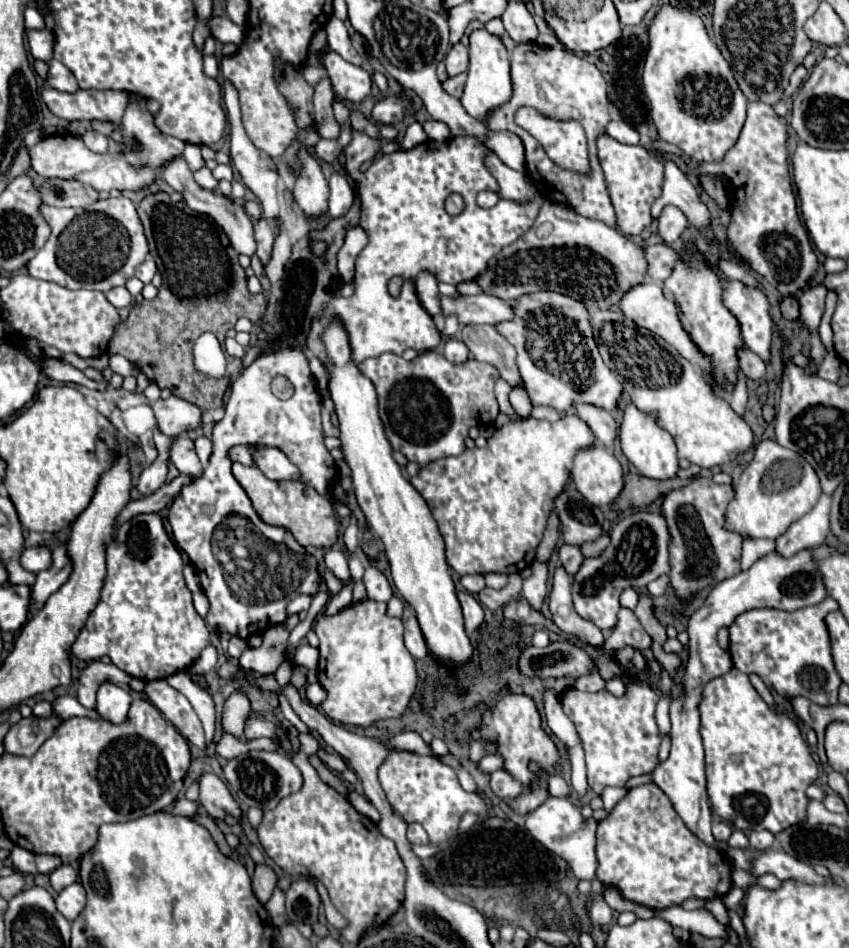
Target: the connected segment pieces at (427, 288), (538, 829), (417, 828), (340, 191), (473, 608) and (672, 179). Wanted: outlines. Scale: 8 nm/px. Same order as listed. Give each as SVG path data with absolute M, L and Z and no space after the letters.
M420 273L418 281L416 281L416 289L418 289L418 297L420 297L424 309L426 309L430 315L442 313L440 297L438 297L438 283L436 283L434 275L430 275L430 273Z
M548 797L536 811L532 811L526 817L526 829L530 831L530 835L540 841L546 849L550 849L552 853L560 855L566 863L570 863L572 873L578 879L596 879L596 821L594 817L584 819L580 809L576 805L572 805L566 799L558 799L558 797Z
M410 823L408 825L408 841L418 843L418 845L428 843L428 835L426 835L426 831L424 831L424 827L420 823Z
M334 173L330 177L330 199L328 199L328 215L338 219L346 215L354 203L354 193L344 177L344 173Z
M458 591L458 601L462 605L462 613L464 613L464 625L466 631L472 633L474 629L480 627L480 623L484 621L484 611L482 605L468 593L468 591Z
M664 161L662 197L652 205L652 219L658 219L664 205L678 205L686 213L690 225L714 241L714 233L710 229L710 213L700 201L696 187L688 181L688 177L678 169L674 161Z

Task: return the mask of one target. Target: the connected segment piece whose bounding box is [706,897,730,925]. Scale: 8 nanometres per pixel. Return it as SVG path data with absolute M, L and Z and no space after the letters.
M716 897L716 899L708 899L708 901L706 901L706 909L708 909L722 925L728 925L730 919L728 919L726 907L722 905L722 899L718 899L718 897Z

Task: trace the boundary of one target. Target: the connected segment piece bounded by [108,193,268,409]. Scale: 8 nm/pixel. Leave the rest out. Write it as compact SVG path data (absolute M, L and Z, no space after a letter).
M168 193L144 197L138 205L138 215L150 243L150 253L158 259L162 287L156 299L142 301L132 307L128 319L118 325L114 337L110 339L108 353L124 355L160 389L168 387L176 397L190 401L200 409L220 409L230 379L212 379L196 371L192 365L194 341L204 331L224 339L224 333L232 329L240 317L246 317L252 323L260 323L262 303L266 315L268 301L264 293L252 295L248 291L246 275L238 263L238 255L232 245L226 243L222 229L212 219L198 213L186 215L184 205L172 203Z

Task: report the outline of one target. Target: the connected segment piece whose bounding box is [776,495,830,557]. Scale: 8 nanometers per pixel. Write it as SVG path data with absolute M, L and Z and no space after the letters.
M822 495L810 513L792 523L788 531L778 537L776 551L782 553L784 557L792 557L802 549L824 545L826 535L830 533L828 515L830 515L830 501L828 495Z

